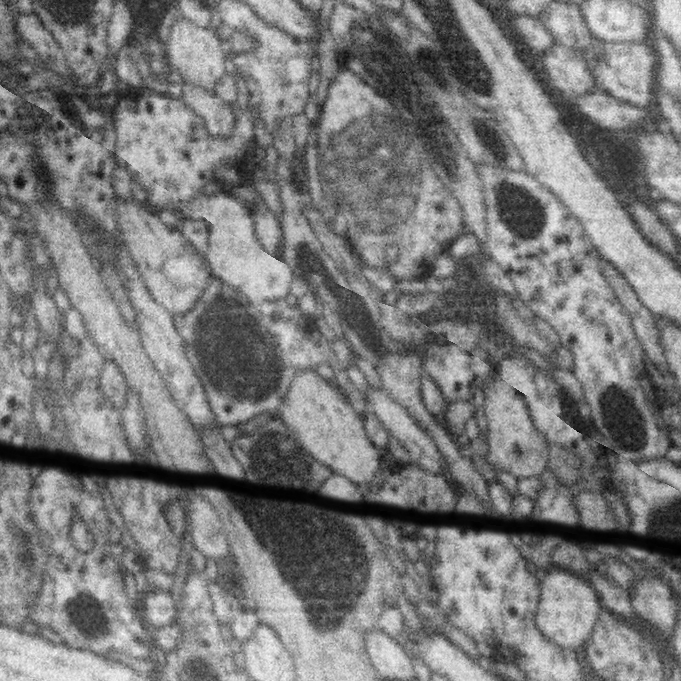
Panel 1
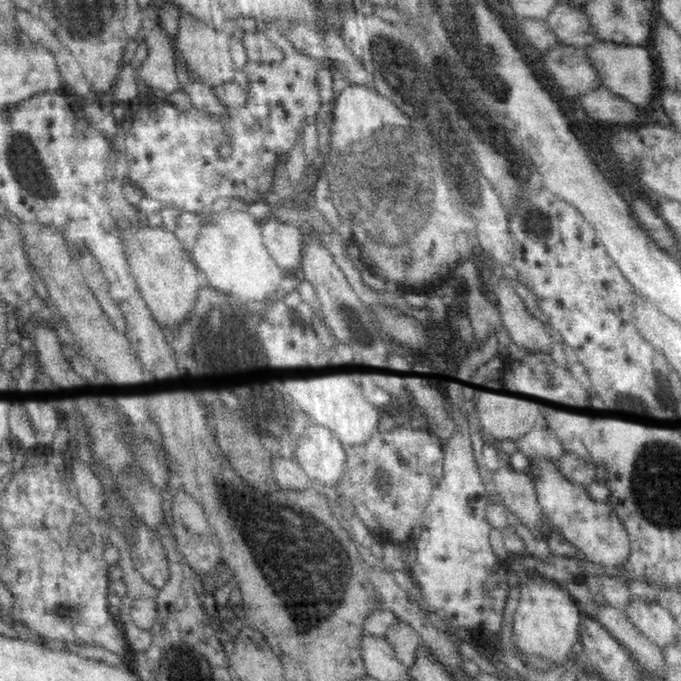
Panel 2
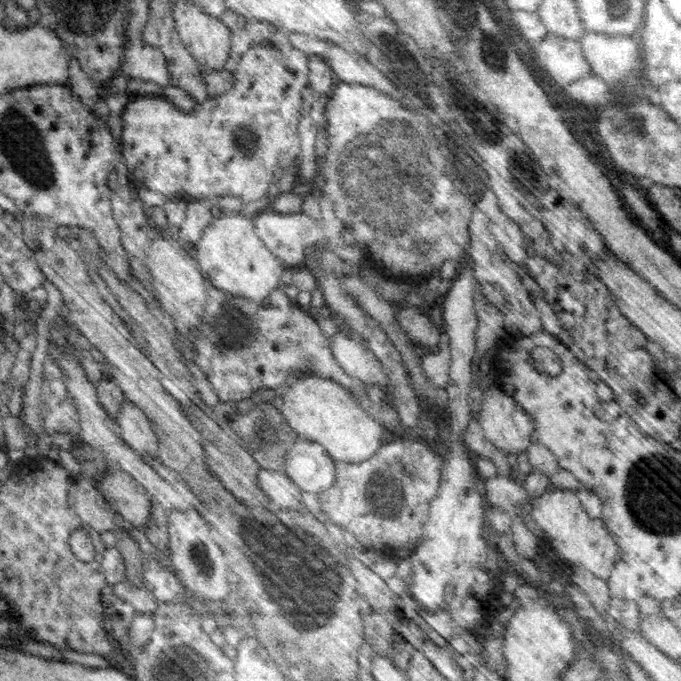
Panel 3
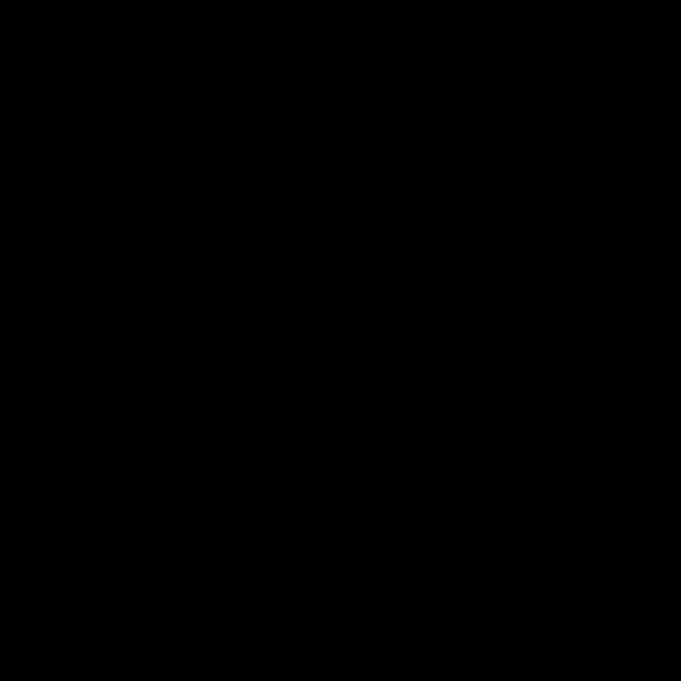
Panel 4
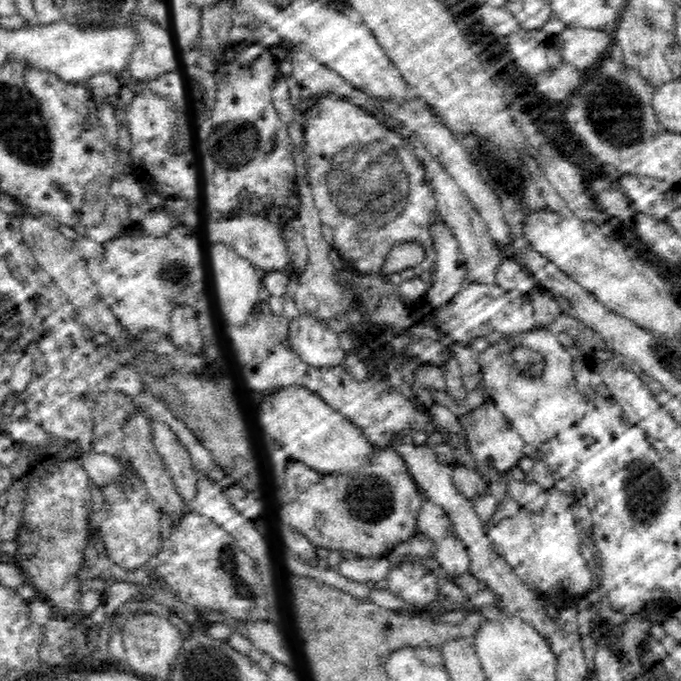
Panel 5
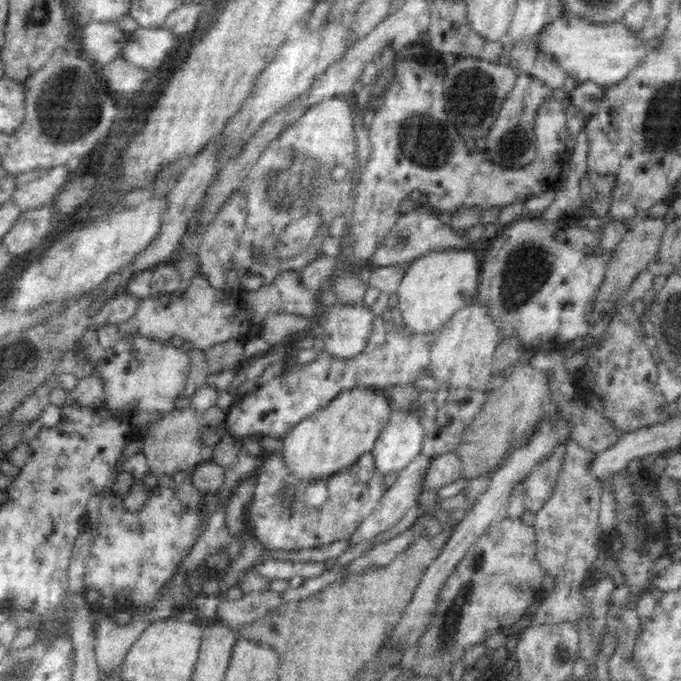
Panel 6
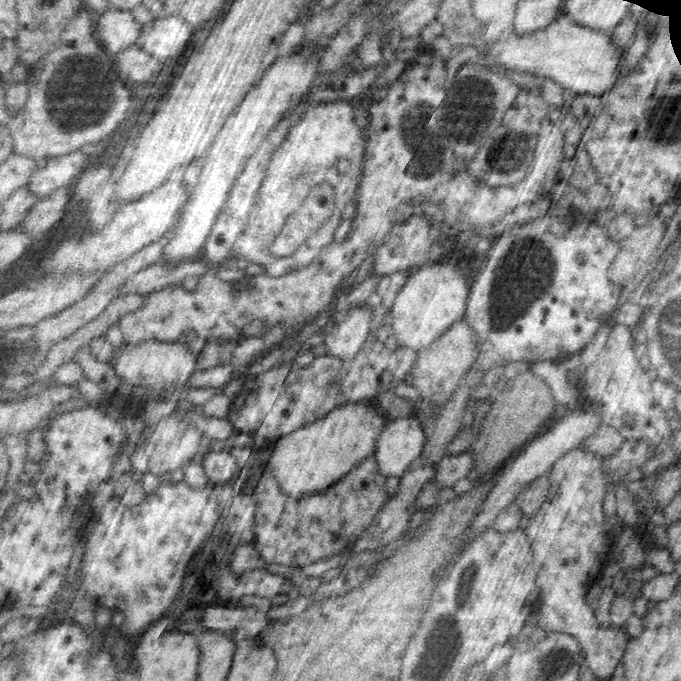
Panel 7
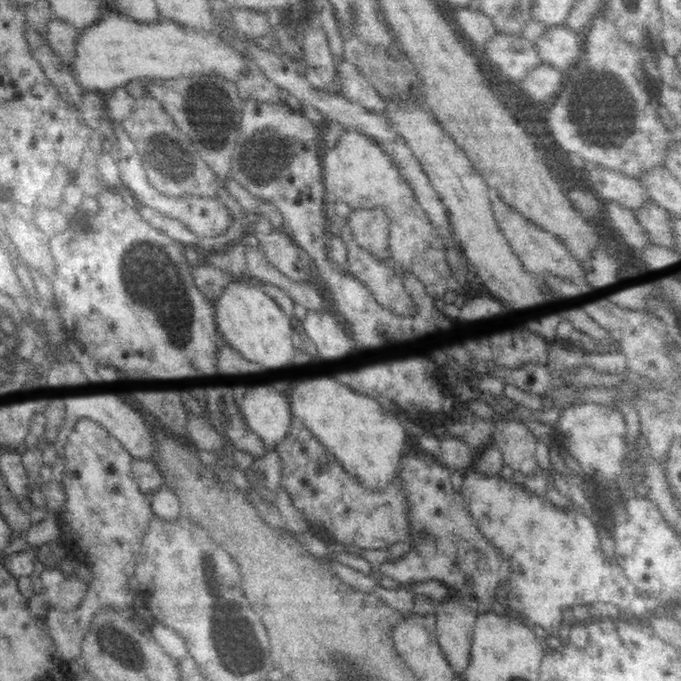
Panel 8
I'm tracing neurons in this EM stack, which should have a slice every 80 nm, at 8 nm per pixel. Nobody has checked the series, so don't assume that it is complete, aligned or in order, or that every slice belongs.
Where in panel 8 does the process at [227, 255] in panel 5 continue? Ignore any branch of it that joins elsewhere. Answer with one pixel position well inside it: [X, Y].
[254, 326]

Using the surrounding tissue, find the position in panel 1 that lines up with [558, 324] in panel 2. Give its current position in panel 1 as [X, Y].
[543, 316]

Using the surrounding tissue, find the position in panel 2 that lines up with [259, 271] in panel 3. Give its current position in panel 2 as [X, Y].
[259, 282]

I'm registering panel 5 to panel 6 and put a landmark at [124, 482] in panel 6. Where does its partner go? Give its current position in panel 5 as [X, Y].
[548, 483]

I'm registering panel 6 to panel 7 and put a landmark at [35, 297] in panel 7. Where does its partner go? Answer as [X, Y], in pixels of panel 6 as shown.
[30, 306]

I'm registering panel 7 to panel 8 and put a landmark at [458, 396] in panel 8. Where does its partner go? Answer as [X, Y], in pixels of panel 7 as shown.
[222, 410]

